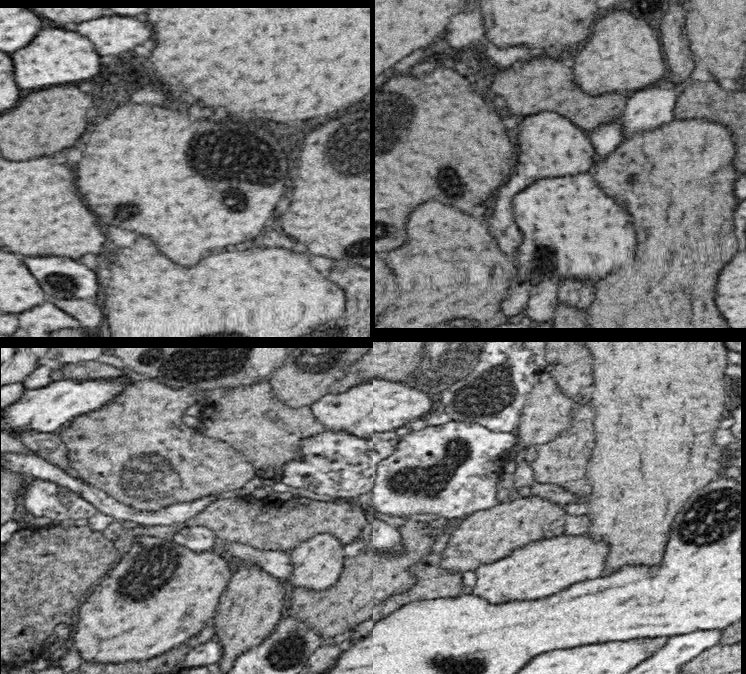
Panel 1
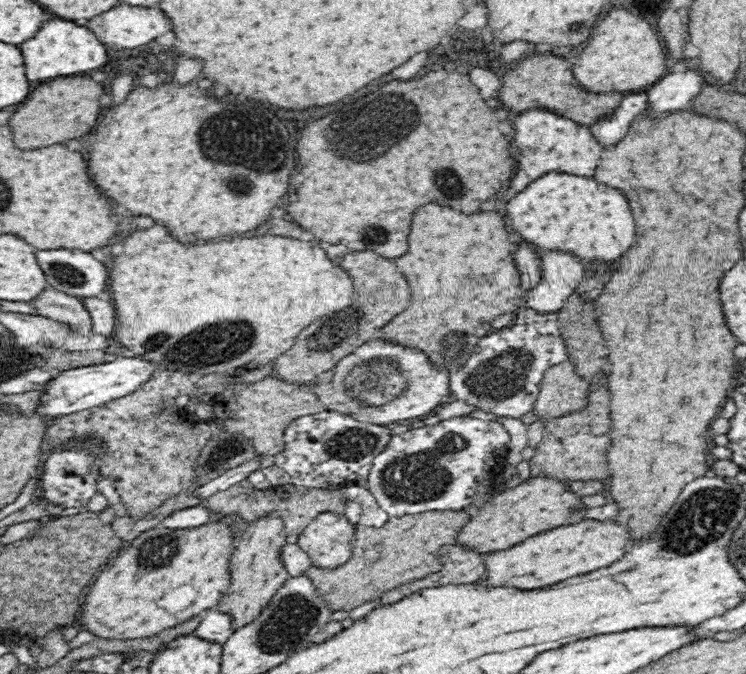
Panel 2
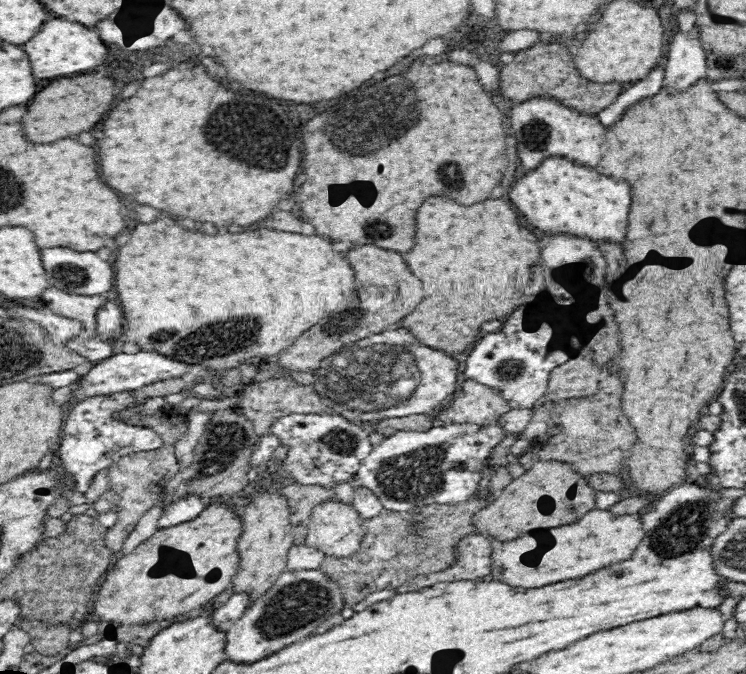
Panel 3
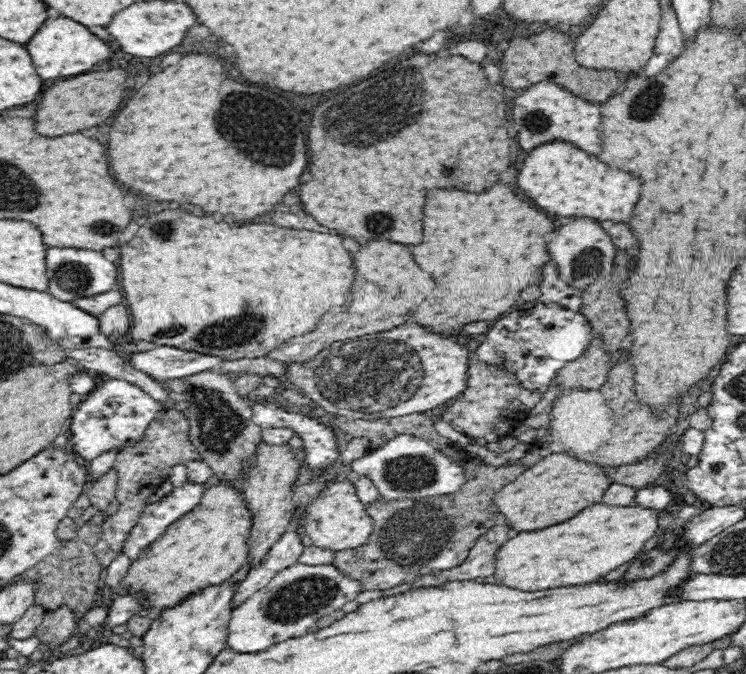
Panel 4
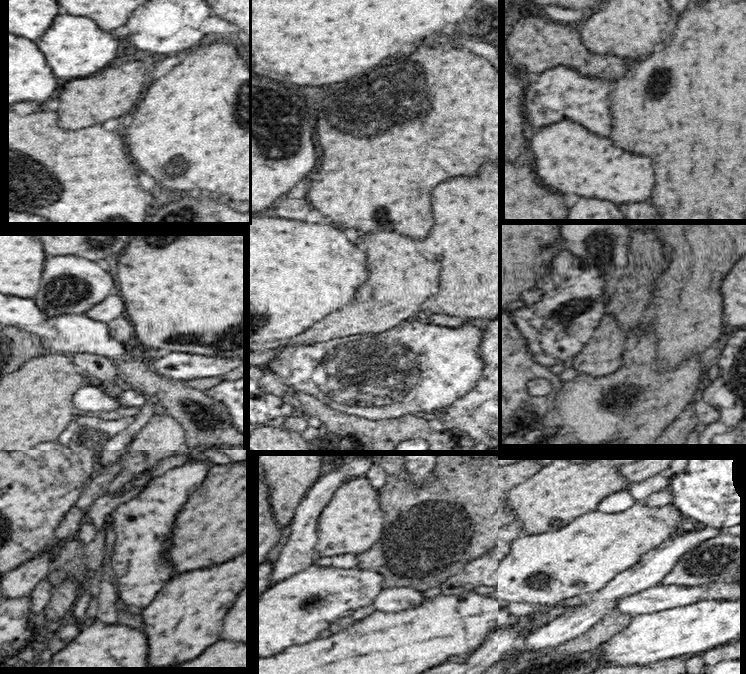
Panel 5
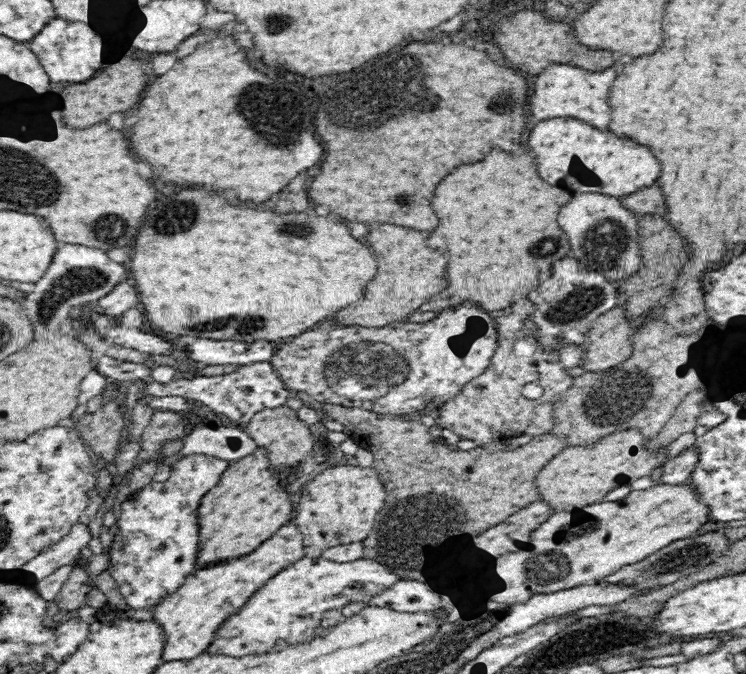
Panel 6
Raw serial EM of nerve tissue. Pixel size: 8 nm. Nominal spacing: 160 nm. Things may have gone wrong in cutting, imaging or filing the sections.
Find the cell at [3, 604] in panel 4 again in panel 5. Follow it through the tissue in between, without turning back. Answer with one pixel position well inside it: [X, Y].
[19, 583]

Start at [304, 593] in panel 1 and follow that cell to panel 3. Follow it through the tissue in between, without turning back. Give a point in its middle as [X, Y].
[396, 547]

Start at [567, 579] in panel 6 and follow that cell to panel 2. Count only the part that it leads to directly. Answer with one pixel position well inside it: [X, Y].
[549, 559]

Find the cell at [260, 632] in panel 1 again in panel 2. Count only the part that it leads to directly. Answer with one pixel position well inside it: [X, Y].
[256, 574]

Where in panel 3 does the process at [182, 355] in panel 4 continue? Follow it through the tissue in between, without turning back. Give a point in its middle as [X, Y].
[125, 372]

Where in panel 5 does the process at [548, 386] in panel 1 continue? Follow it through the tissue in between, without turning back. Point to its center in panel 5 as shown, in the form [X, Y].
[601, 357]

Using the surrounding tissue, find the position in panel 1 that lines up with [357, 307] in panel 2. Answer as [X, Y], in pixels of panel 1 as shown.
[353, 314]

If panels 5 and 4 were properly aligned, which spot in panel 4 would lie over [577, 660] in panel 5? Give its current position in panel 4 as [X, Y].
[584, 650]

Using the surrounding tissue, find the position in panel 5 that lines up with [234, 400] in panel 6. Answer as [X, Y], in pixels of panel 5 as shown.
[228, 410]

